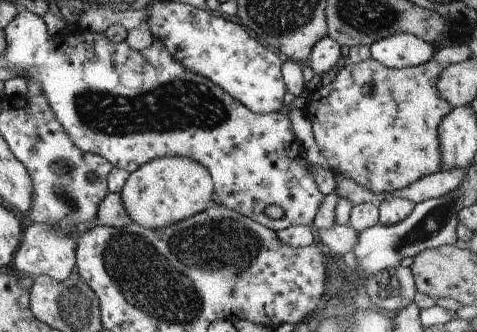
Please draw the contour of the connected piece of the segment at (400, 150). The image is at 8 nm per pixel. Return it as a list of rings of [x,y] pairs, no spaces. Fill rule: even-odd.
[[[373,58],[357,64],[345,63],[330,78],[313,90],[305,90],[301,112],[309,120],[319,154],[335,172],[367,188],[373,194],[387,194],[401,190],[417,179],[439,171],[441,154],[437,126],[451,112],[451,106],[439,98],[435,90],[441,66],[434,58],[425,64],[407,68],[387,68]]]

